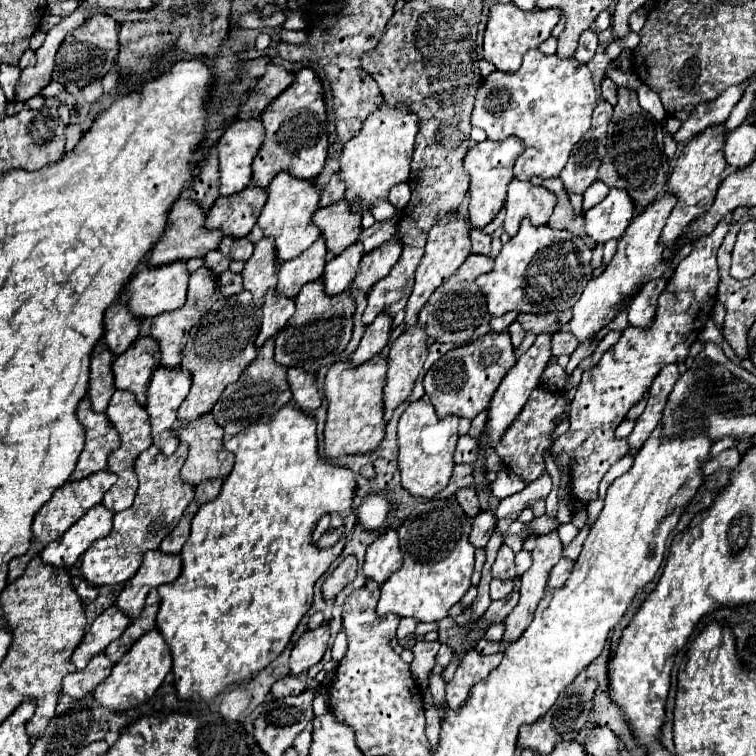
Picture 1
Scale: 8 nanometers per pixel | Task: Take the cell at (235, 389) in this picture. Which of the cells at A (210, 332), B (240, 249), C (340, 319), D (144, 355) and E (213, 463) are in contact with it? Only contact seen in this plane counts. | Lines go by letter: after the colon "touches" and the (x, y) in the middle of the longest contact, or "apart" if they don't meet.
A: touches (235, 381)
B: apart
C: touches (273, 355)
D: apart
E: touches (219, 424)

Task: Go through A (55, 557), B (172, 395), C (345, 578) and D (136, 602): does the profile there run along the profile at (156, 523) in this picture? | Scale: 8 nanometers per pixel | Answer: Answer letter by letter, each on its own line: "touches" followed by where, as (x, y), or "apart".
A: touches (101, 537)
B: touches (163, 453)
C: apart
D: touches (140, 565)

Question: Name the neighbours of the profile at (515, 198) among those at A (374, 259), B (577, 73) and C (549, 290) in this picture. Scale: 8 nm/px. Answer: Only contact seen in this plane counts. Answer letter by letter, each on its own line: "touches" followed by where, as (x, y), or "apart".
A: apart
B: touches (522, 180)
C: touches (531, 222)

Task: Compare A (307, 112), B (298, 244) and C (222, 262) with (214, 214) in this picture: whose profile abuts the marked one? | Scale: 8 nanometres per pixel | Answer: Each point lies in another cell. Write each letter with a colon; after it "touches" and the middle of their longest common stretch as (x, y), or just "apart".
A: touches (258, 186)
B: touches (263, 205)
C: apart

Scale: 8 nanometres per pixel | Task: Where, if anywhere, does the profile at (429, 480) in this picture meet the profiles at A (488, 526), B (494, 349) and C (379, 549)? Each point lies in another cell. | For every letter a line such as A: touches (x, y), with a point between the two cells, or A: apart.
A: apart
B: touches (445, 415)
C: apart

